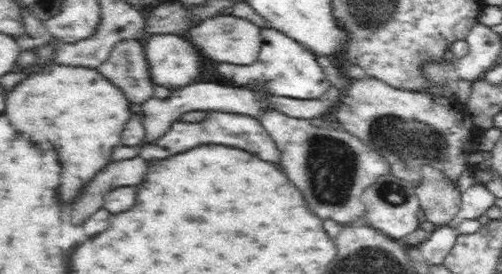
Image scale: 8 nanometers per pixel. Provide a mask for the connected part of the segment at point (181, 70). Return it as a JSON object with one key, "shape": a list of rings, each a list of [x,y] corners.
{"shape":[[[155,34],[143,42],[153,83],[177,89],[199,75],[200,52],[177,34]]]}

